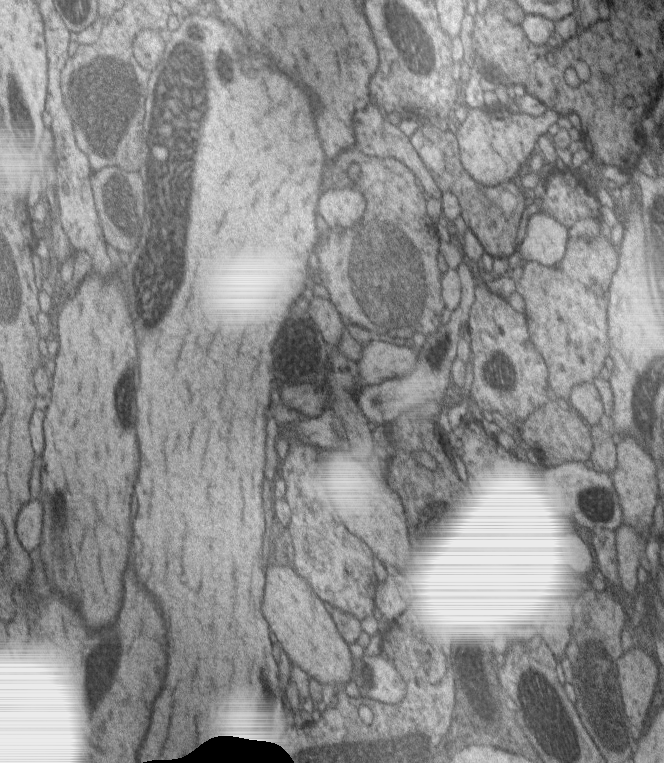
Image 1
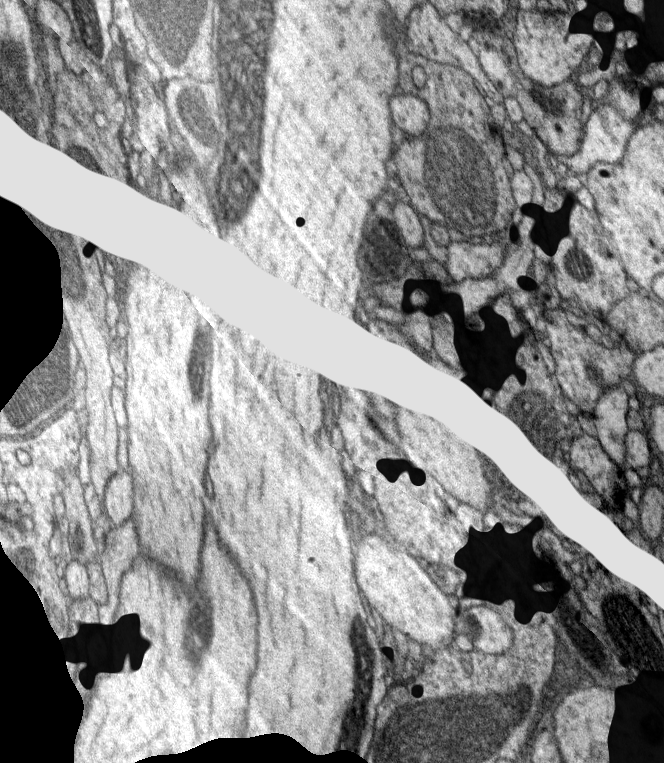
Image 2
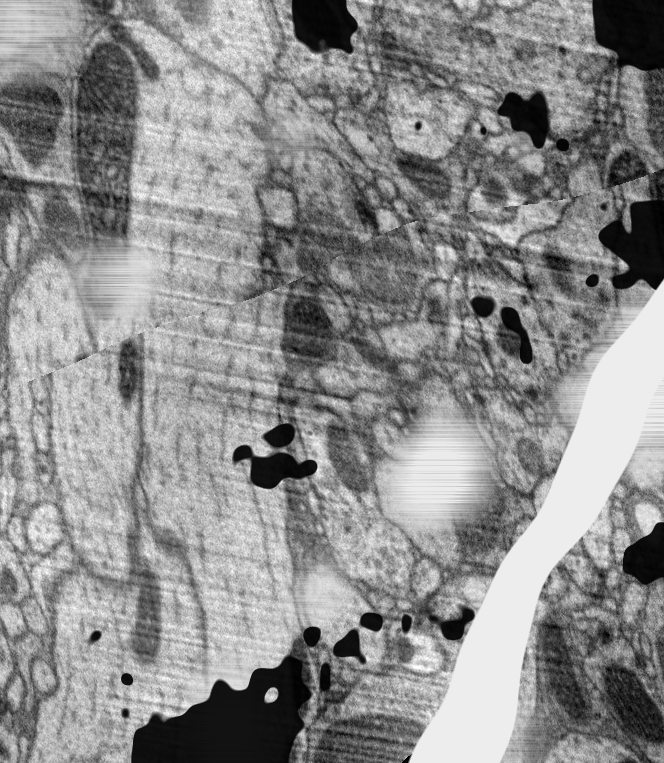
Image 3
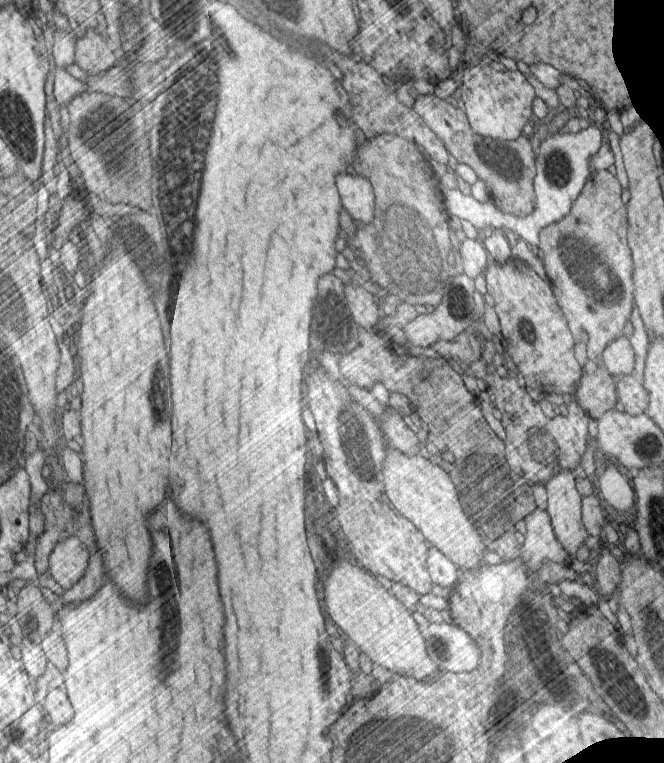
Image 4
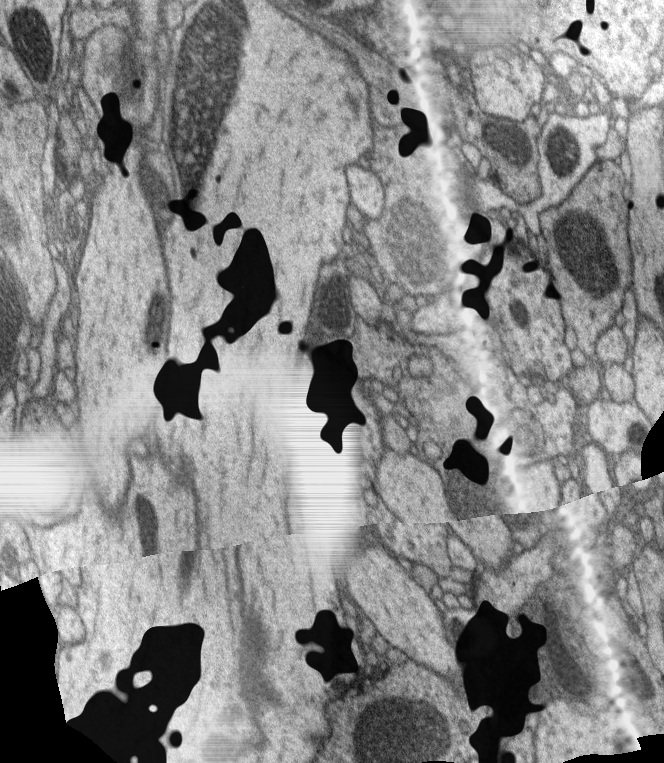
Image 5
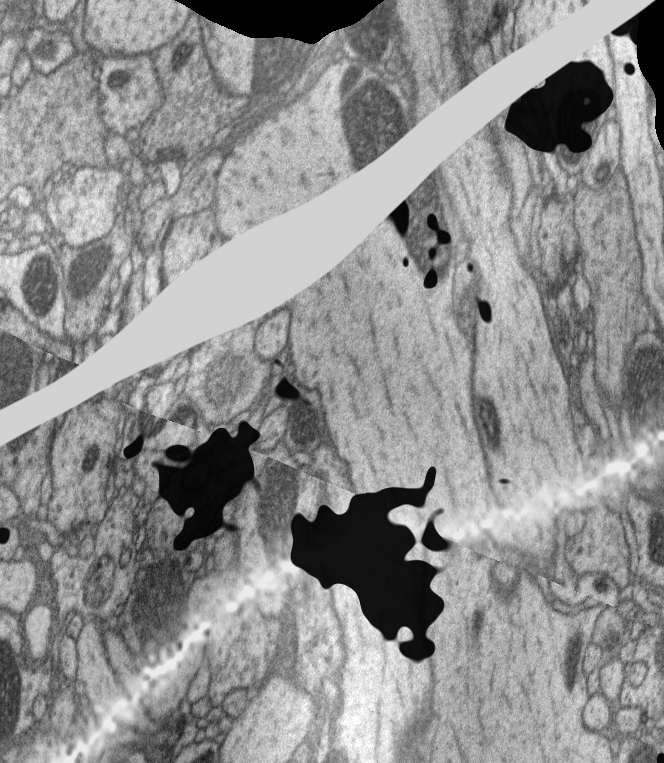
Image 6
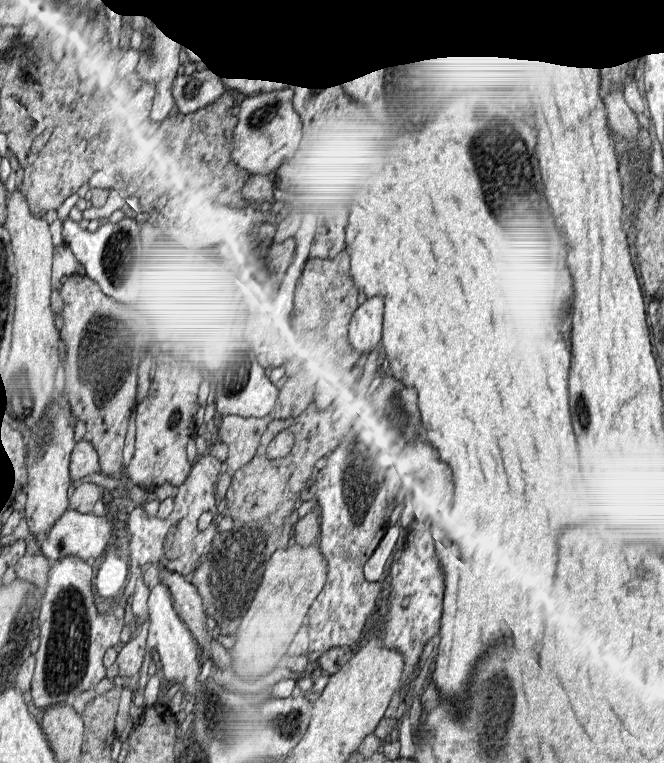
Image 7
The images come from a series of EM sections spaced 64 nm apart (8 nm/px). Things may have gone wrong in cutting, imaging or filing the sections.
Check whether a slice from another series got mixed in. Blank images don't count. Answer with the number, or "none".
none

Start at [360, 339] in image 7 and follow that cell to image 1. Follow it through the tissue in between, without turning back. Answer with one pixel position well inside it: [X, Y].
[343, 209]

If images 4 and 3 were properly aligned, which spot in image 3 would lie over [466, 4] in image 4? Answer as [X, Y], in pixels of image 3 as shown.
[392, 22]

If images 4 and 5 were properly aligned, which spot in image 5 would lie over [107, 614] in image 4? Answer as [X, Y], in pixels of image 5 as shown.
[84, 543]

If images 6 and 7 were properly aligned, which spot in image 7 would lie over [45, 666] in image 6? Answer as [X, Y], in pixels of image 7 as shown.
[118, 613]

